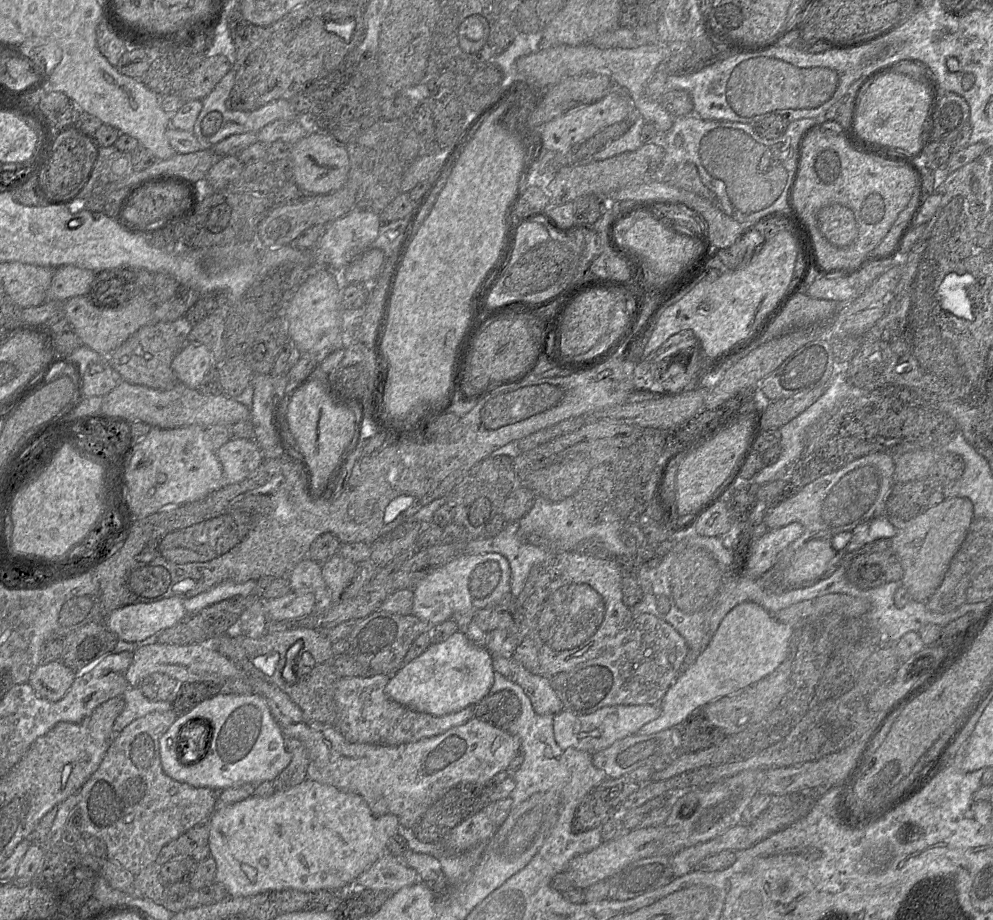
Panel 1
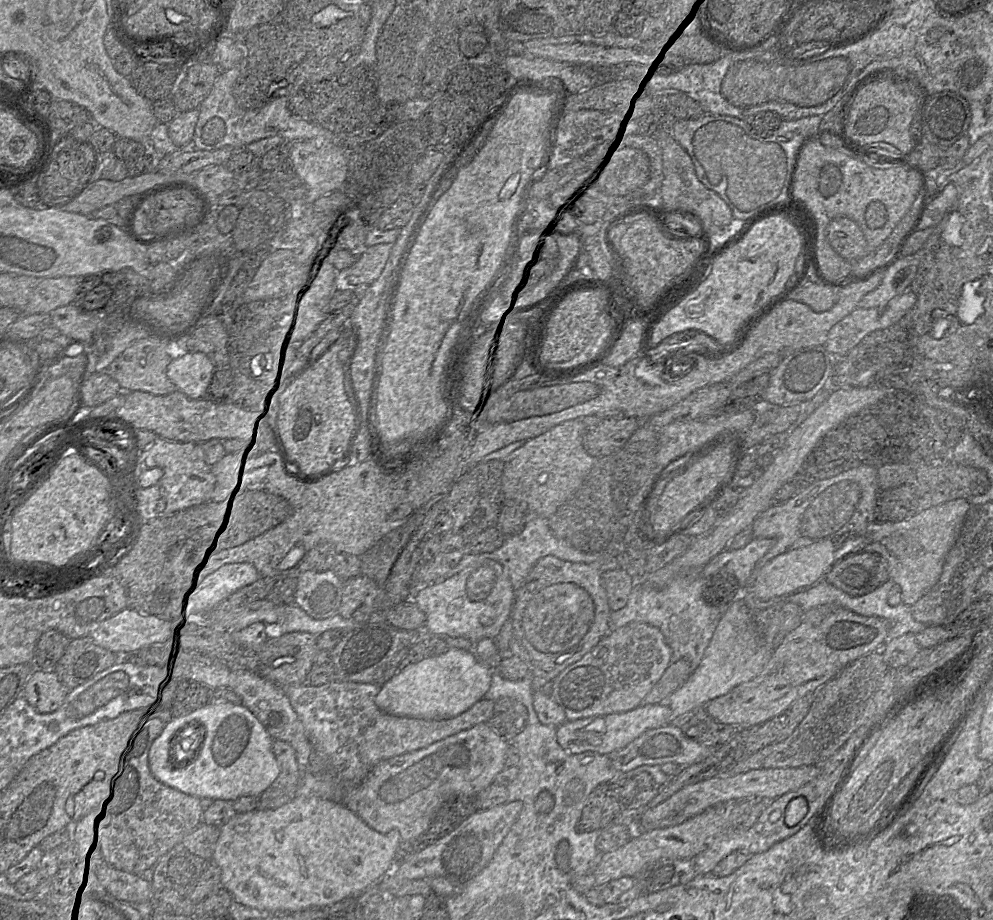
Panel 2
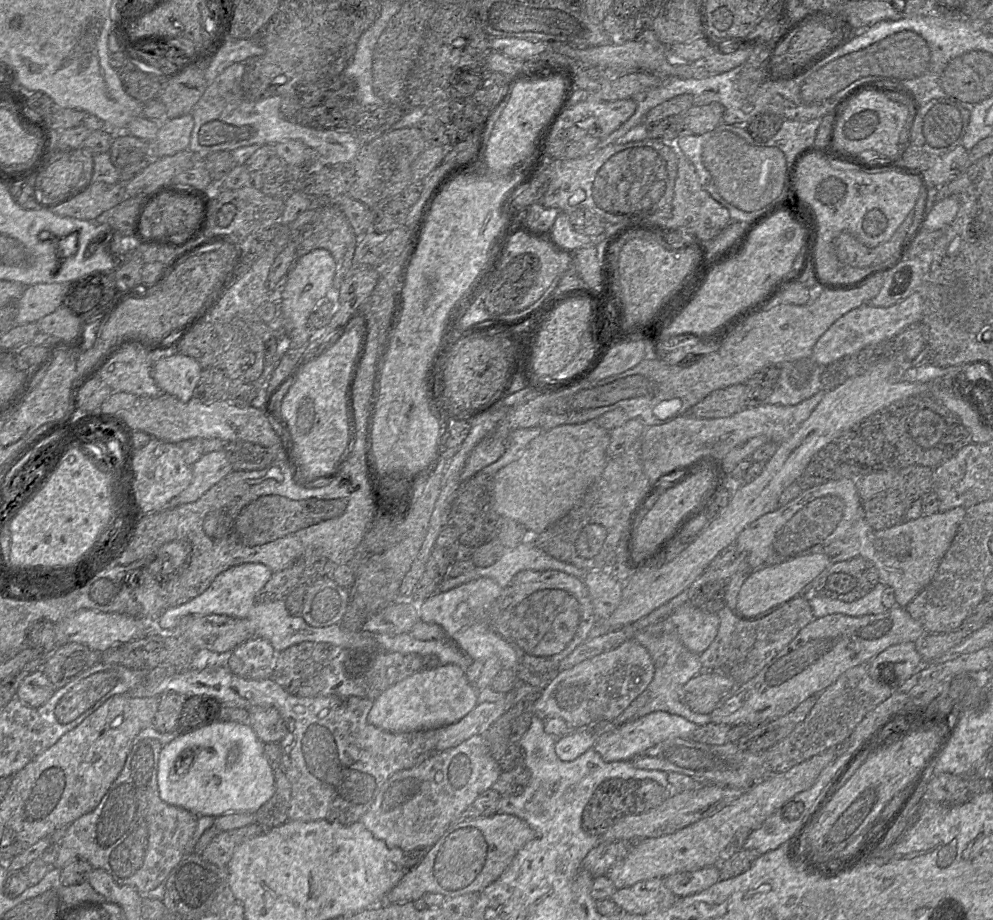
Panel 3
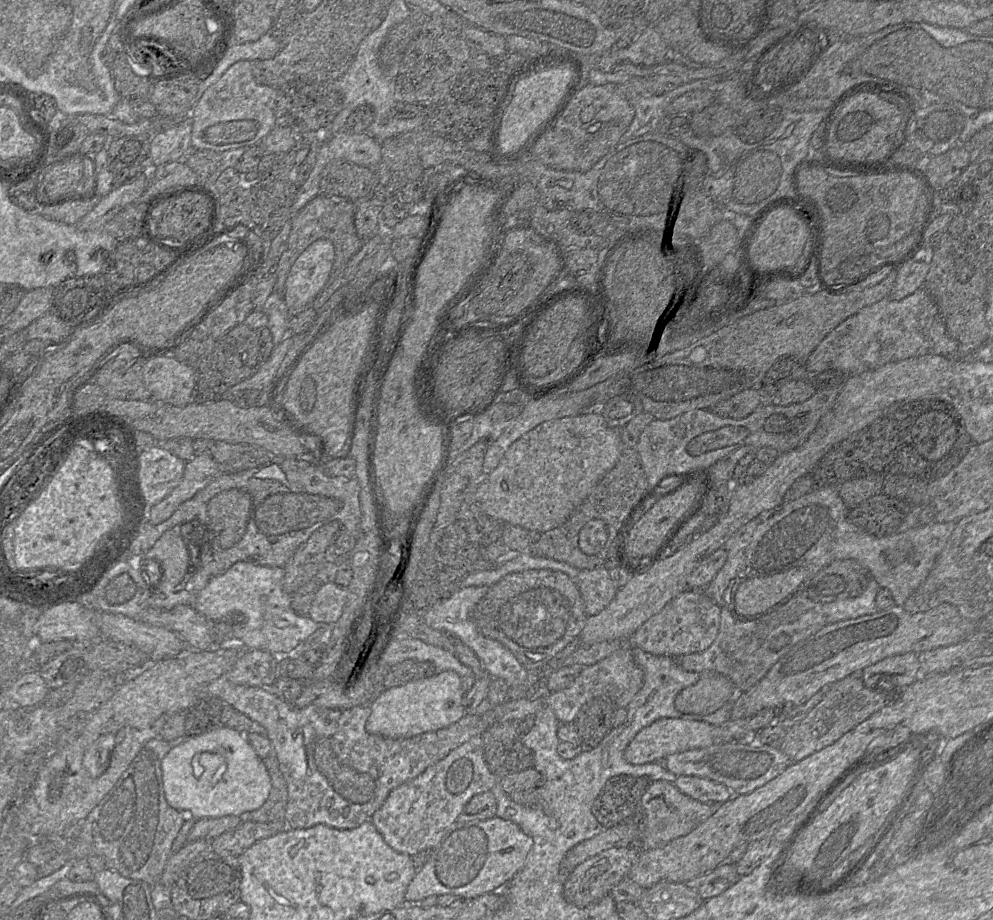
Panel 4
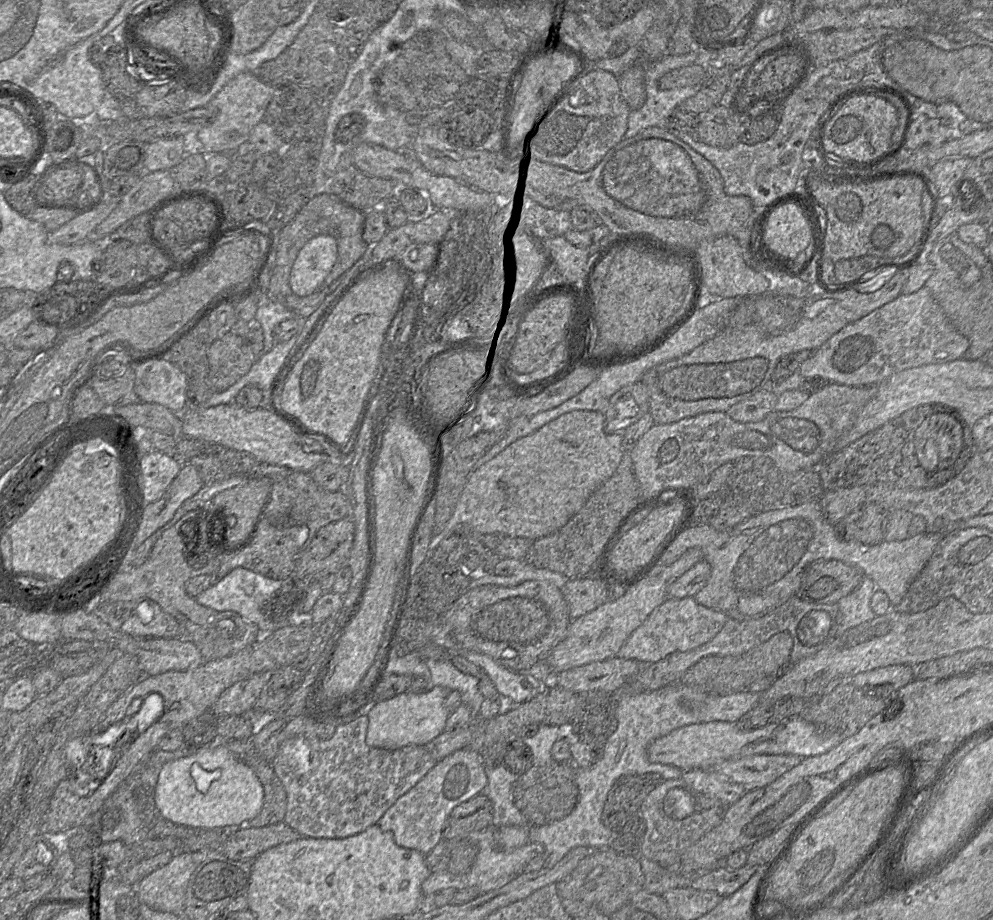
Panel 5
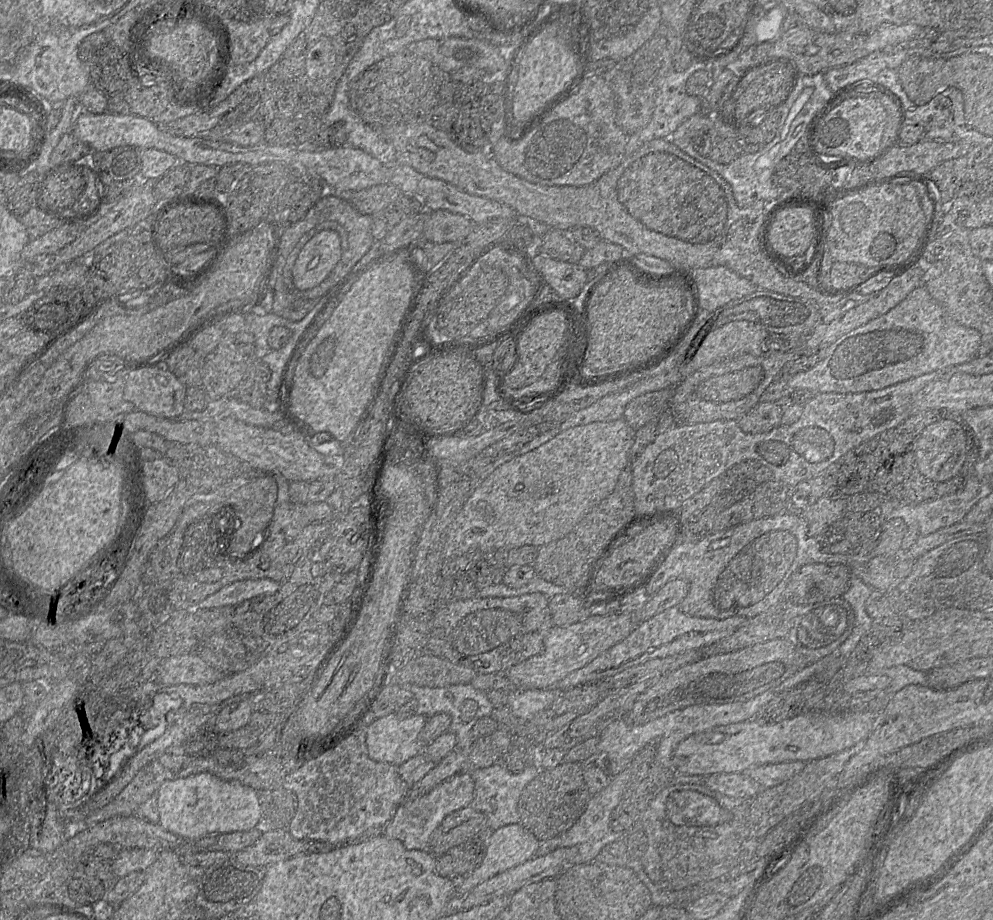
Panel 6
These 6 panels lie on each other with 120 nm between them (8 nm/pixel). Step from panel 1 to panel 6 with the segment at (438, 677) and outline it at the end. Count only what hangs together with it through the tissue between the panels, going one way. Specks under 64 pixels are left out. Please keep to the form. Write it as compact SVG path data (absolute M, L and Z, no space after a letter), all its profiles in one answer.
M397 713L384 716L373 721L367 729L366 745L371 759L399 767L409 759L423 752L424 747L419 743L419 733L424 728L428 718L414 714L400 716Z

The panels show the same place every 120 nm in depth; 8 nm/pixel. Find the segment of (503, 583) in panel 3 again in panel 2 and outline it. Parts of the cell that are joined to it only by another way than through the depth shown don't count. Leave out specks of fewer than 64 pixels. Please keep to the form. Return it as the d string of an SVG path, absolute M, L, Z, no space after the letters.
M530 516L523 531L516 535L507 536L504 544L499 549L489 553L464 554L464 559L461 561L461 563L443 577L436 579L435 584L444 582L447 578L459 573L475 561L491 559L501 563L504 567L506 567L512 586L516 591L522 586L534 565L541 558L547 556L554 556L563 561L586 564L591 564L604 558L603 555L586 553L570 546L566 542L554 536L549 527L548 519L539 516Z

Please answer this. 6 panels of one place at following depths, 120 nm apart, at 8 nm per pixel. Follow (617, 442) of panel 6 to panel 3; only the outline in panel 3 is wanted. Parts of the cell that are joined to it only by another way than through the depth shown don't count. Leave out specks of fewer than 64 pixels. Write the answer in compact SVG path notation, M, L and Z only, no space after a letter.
M595 420L579 424L564 424L543 431L526 446L523 454L501 468L493 476L493 507L502 518L512 519L527 528L530 535L538 535L548 526L565 516L584 496L588 488L602 474L608 457L606 449L610 430L599 426Z

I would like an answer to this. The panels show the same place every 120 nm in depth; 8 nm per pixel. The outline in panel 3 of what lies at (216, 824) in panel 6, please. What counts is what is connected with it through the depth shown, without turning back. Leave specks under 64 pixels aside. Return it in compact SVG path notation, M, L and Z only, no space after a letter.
M214 721L186 734L180 734L162 746L157 769L159 794L165 802L183 807L194 815L217 816L227 811L255 811L275 791L275 778L264 754L264 743L246 724Z

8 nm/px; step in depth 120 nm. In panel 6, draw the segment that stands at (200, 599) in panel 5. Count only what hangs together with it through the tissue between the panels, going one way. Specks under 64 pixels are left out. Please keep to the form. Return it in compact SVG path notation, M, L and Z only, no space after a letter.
M266 578L237 581L204 599L195 609L209 610L239 605L255 597L274 594L281 585L281 583Z

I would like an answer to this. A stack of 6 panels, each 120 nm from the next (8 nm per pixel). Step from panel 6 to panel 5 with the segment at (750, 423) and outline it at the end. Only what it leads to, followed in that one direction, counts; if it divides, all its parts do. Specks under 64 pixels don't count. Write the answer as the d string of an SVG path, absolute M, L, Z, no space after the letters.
M761 390L732 405L726 413L736 422L759 422L775 410L777 398L778 396L772 391Z

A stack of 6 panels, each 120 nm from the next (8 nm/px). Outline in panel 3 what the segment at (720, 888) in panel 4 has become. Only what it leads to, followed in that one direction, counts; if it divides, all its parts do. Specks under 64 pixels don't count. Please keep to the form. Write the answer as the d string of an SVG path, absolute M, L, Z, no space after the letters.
M706 866L695 871L677 872L661 879L676 897L685 897L709 888L720 877L716 866Z

